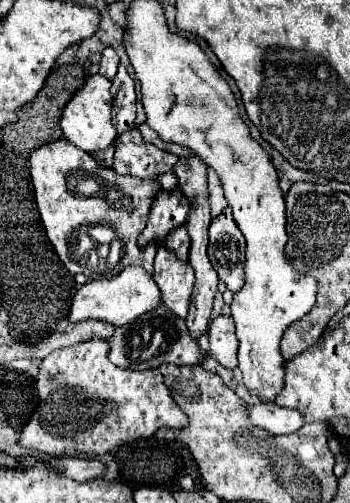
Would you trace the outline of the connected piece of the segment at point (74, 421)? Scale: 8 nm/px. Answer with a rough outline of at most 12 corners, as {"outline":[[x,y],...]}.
{"outline":[[106,339],[38,367],[18,445],[96,457],[188,417]]}

